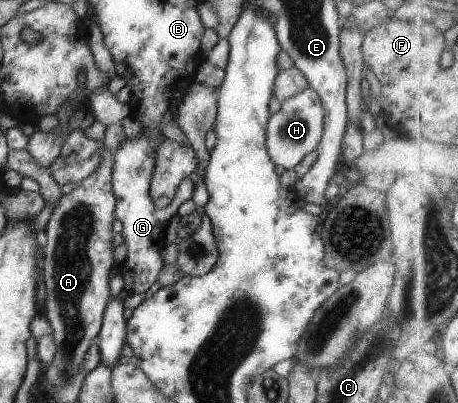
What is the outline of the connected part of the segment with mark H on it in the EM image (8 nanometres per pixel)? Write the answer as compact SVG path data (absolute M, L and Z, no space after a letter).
M307 87L280 102L275 114L269 115L265 125L265 146L271 162L285 170L292 169L306 154L314 150L323 134L324 110L317 93Z

